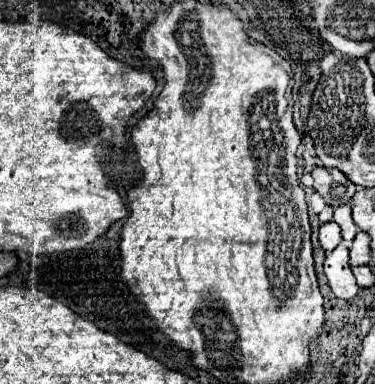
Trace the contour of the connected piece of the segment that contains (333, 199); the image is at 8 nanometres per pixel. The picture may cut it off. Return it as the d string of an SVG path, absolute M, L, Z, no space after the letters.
M314 167L314 189L324 197L324 201L332 207L340 207L352 199L356 193L356 185L344 177L338 169L326 169L326 167Z

